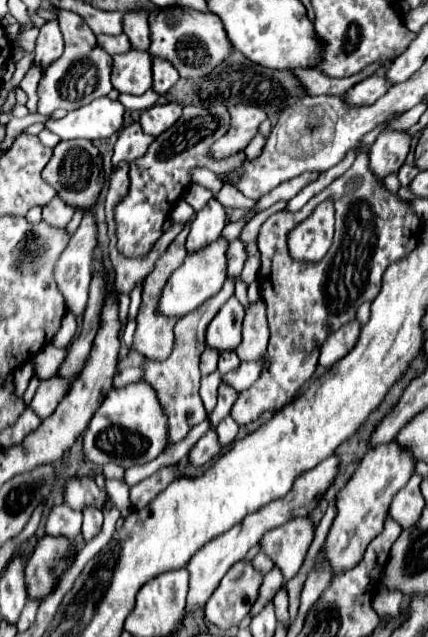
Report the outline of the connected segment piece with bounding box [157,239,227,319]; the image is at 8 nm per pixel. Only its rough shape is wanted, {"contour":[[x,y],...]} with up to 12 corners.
{"contour":[[217,239],[165,283],[157,313],[181,319],[227,279]]}

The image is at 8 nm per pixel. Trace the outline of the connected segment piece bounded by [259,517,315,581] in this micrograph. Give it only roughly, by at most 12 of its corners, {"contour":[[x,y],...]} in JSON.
{"contour":[[307,517],[265,533],[261,553],[289,581],[303,565],[315,525]]}

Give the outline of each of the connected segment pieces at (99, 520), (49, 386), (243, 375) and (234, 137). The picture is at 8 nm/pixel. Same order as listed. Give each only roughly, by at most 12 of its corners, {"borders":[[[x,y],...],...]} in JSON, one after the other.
{"borders":[[[83,507],[83,537],[93,539],[103,525],[103,511]],[[53,375],[39,385],[29,407],[47,419],[67,395],[67,381]],[[243,361],[221,381],[235,391],[251,387],[261,375],[257,361]],[[253,105],[229,109],[231,125],[209,149],[215,161],[241,153],[267,115]]]}

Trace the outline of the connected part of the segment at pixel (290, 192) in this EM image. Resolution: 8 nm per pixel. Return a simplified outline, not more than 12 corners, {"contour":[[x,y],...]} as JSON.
{"contour":[[303,173],[275,187],[257,201],[257,209],[267,209],[281,199],[295,197],[321,173]]}

